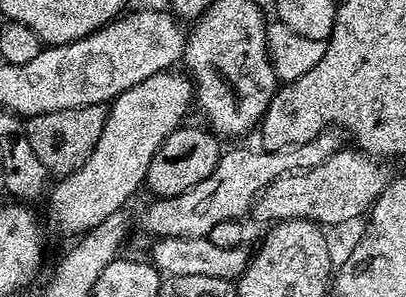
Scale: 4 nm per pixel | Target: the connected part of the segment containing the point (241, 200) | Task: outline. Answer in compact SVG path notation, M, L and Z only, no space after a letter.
M328 130L317 134L304 144L294 148L283 148L279 152L268 152L255 148L231 148L220 155L217 166L205 182L197 182L189 190L176 196L164 196L156 199L143 212L143 228L152 232L152 237L168 236L169 238L201 238L207 236L213 226L221 222L239 220L251 211L255 199L277 178L289 172L321 166L325 158L344 147L345 140L338 131Z

